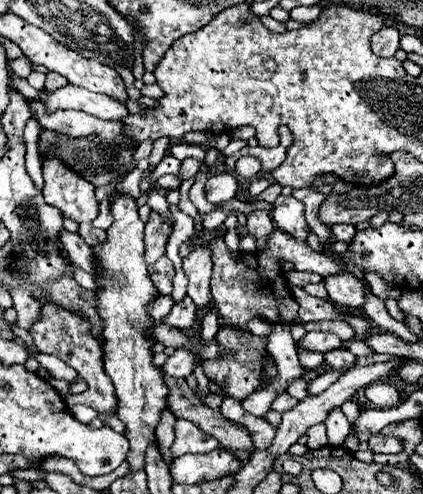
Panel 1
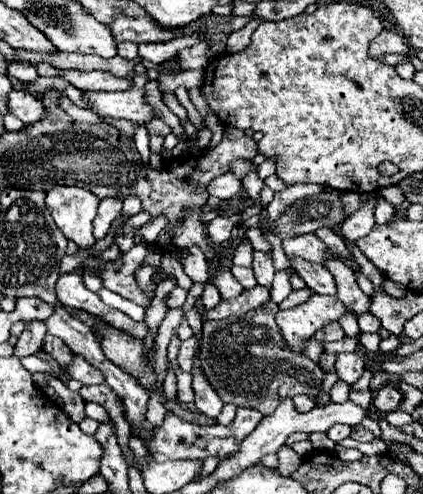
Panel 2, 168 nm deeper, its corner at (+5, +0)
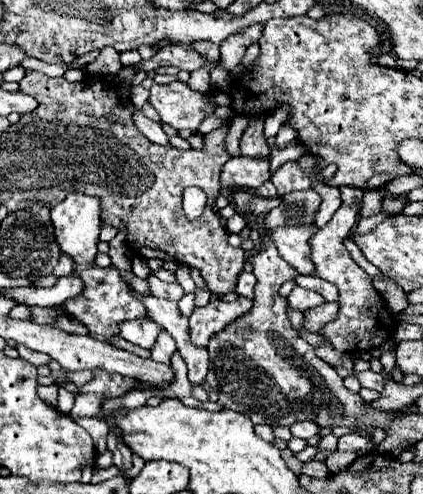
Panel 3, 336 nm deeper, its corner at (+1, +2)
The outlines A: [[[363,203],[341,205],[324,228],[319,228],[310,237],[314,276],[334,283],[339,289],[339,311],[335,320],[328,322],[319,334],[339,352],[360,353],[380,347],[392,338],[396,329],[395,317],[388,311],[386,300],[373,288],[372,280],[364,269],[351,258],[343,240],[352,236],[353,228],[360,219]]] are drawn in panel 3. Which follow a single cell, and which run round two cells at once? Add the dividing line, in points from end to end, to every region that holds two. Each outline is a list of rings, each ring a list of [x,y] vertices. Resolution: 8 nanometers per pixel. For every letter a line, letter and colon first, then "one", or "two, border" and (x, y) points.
A: one

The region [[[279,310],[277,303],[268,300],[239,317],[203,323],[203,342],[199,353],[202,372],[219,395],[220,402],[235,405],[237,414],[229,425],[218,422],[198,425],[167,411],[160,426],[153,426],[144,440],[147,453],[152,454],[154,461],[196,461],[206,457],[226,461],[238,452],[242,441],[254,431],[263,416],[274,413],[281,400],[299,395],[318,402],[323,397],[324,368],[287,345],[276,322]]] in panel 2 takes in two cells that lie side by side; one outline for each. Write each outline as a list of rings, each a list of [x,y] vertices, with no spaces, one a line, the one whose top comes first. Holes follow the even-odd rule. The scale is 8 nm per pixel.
[[[268,300],[239,317],[203,323],[200,364],[220,402],[257,410],[266,416],[272,415],[283,399],[299,395],[318,402],[323,397],[324,368],[287,345],[276,322],[279,310],[277,303]]]
[[[238,407],[235,419],[229,425],[220,425],[216,422],[211,425],[198,425],[186,421],[173,413],[167,411],[160,426],[153,426],[152,431],[144,440],[147,453],[152,454],[154,461],[167,460],[203,460],[206,457],[217,457],[219,462],[232,458],[238,452],[241,443],[246,439],[257,424],[263,419],[263,414],[257,410]]]

